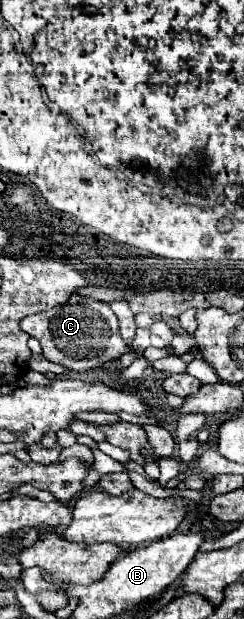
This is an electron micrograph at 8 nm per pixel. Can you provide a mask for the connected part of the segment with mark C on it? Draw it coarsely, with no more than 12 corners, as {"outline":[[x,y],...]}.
{"outline":[[72,296],[26,316],[42,354],[84,372],[130,350],[108,304]]}

